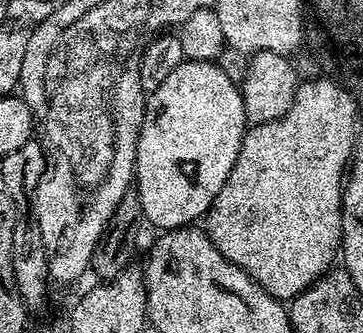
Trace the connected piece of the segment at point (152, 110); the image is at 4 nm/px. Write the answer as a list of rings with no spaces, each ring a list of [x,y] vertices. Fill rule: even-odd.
[[[183,60],[166,77],[165,83],[161,83],[161,87],[157,87],[157,91],[149,94],[143,106],[143,122],[141,123],[141,131],[137,139],[137,159],[135,160],[135,179],[133,185],[141,199],[141,207],[143,208],[146,224],[156,225],[159,231],[174,231],[194,226],[198,222],[195,220],[198,217],[200,220],[207,210],[210,209],[213,199],[221,191],[221,187],[225,187],[225,179],[229,179],[229,171],[233,171],[233,163],[237,163],[237,155],[241,151],[243,135],[247,132],[248,128],[249,124],[245,107],[243,106],[240,86],[233,79],[229,79],[229,75],[225,75],[225,71],[221,71],[221,67],[215,61]]]

